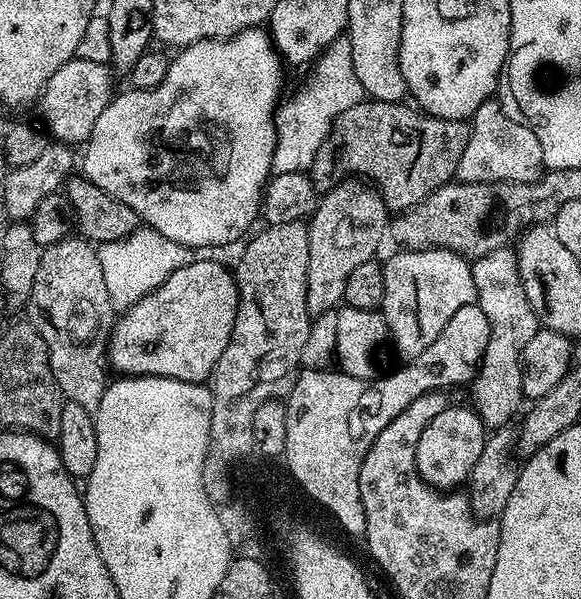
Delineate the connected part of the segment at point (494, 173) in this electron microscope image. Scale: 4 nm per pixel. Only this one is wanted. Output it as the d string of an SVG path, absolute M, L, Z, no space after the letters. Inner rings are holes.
M491 99L480 103L473 117L468 121L470 138L468 147L464 147L464 155L460 155L457 180L461 184L484 183L485 181L515 181L530 183L538 180L544 172L540 139L532 135L528 127L516 123L516 119L508 119L502 109L501 101Z

